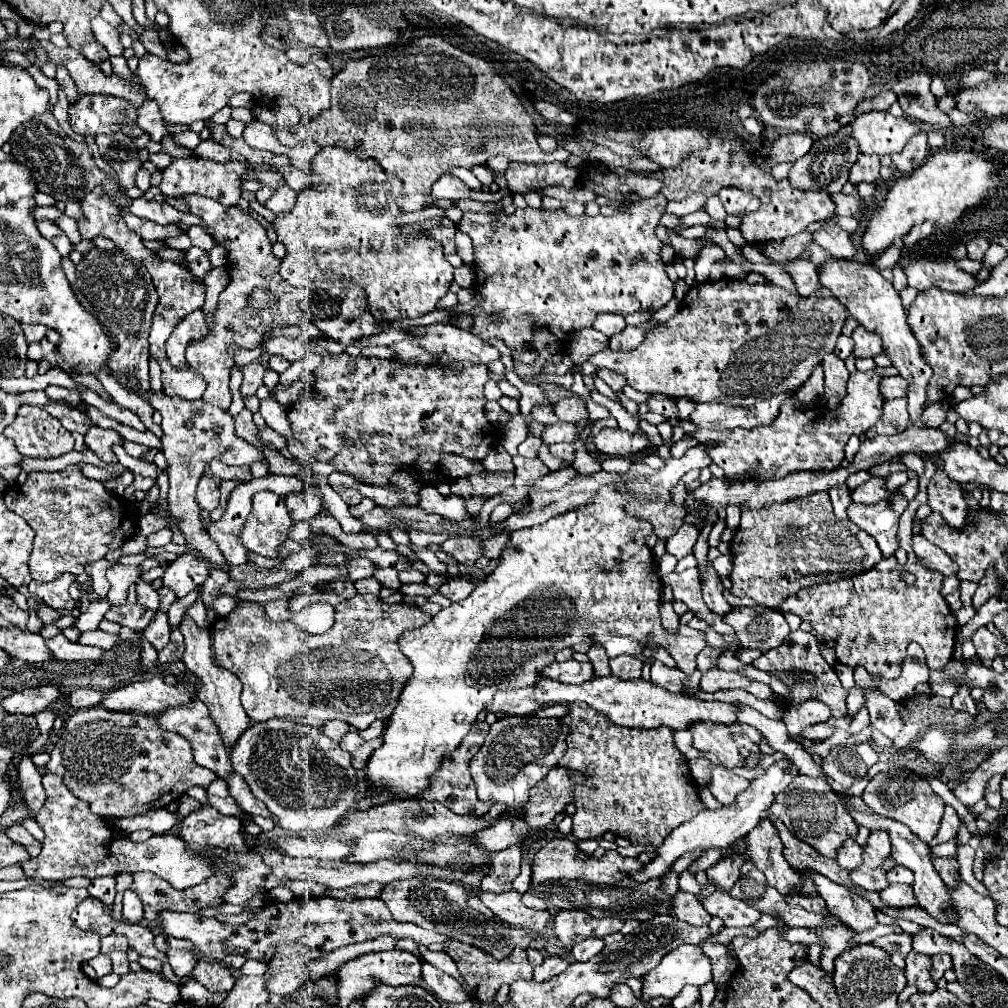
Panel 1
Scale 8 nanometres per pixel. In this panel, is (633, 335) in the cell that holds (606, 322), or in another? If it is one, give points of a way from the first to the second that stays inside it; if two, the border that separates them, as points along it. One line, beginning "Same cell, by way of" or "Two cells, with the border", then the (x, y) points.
Two cells, with the border (608, 338), (615, 335), (615, 333), (620, 333), (627, 326)

